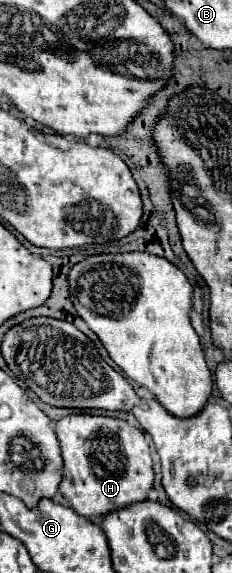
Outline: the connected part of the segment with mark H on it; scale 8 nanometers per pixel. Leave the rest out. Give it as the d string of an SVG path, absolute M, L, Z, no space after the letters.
M68 415L56 423L56 435L64 457L64 479L60 483L60 493L70 501L72 509L86 519L102 519L104 515L124 509L128 505L148 499L148 491L154 483L154 463L150 457L150 445L146 435L116 417L96 417L96 415Z

